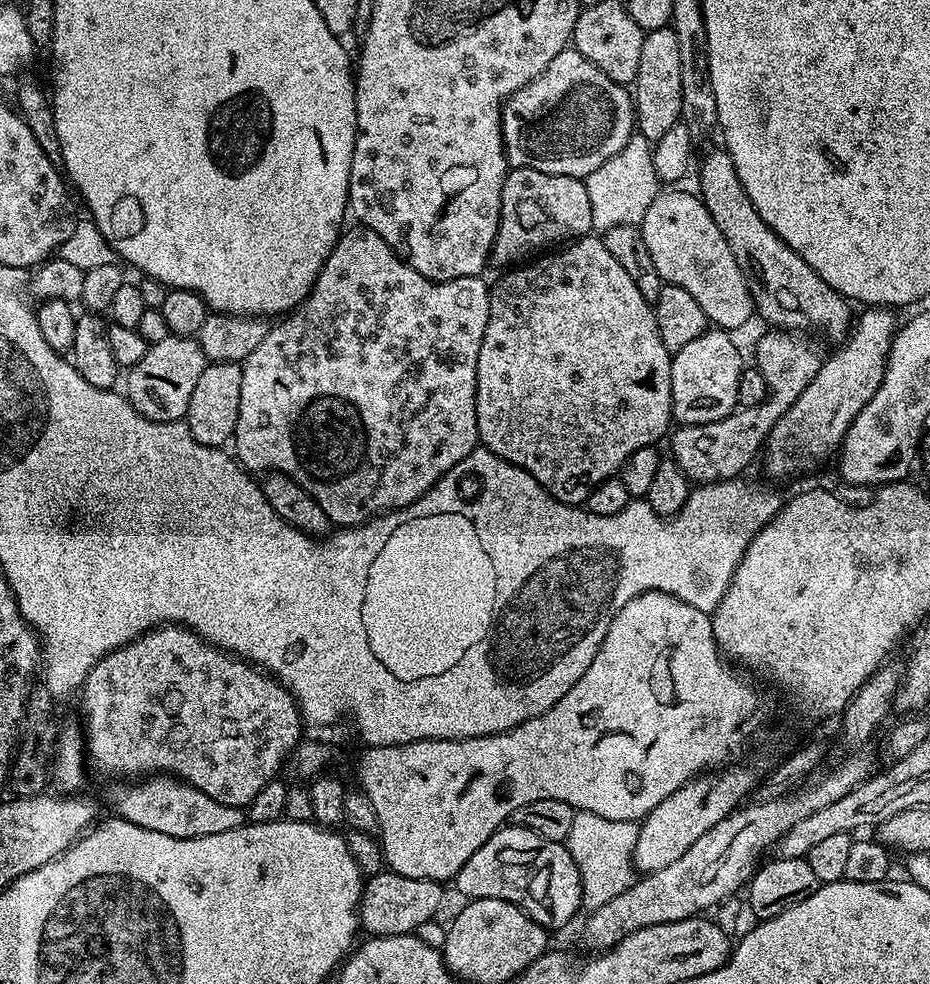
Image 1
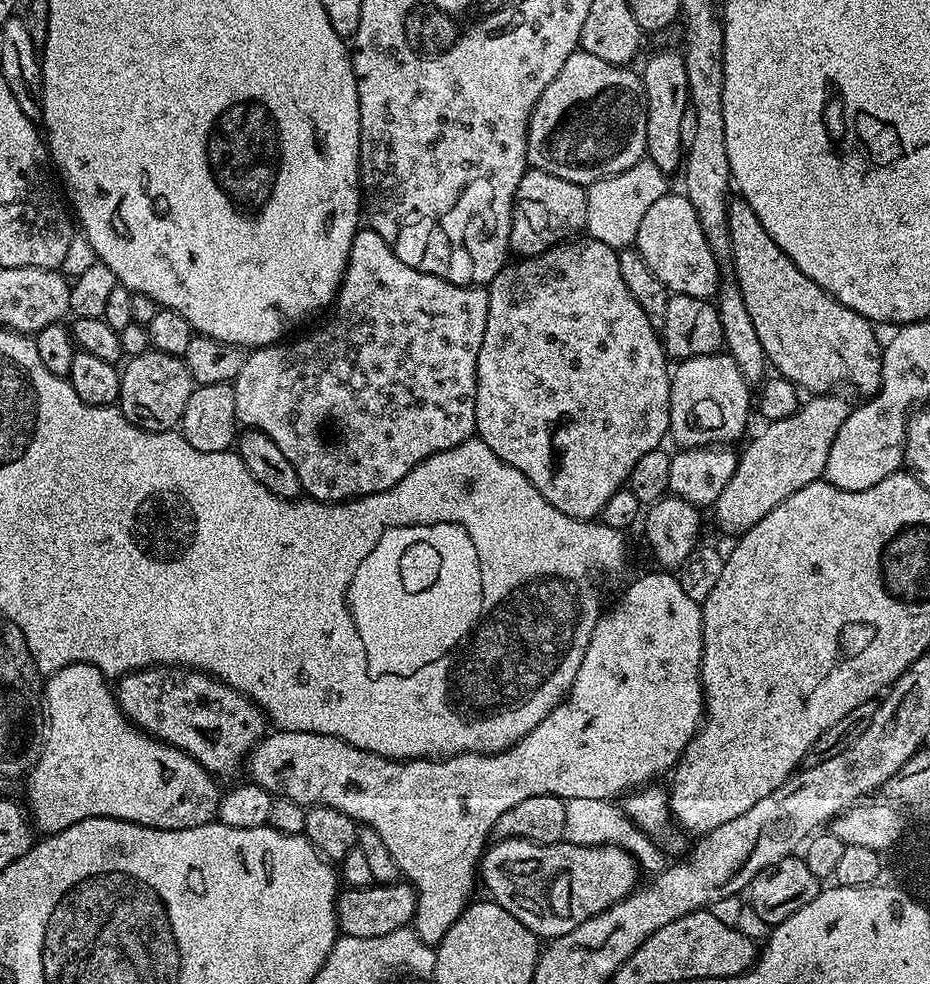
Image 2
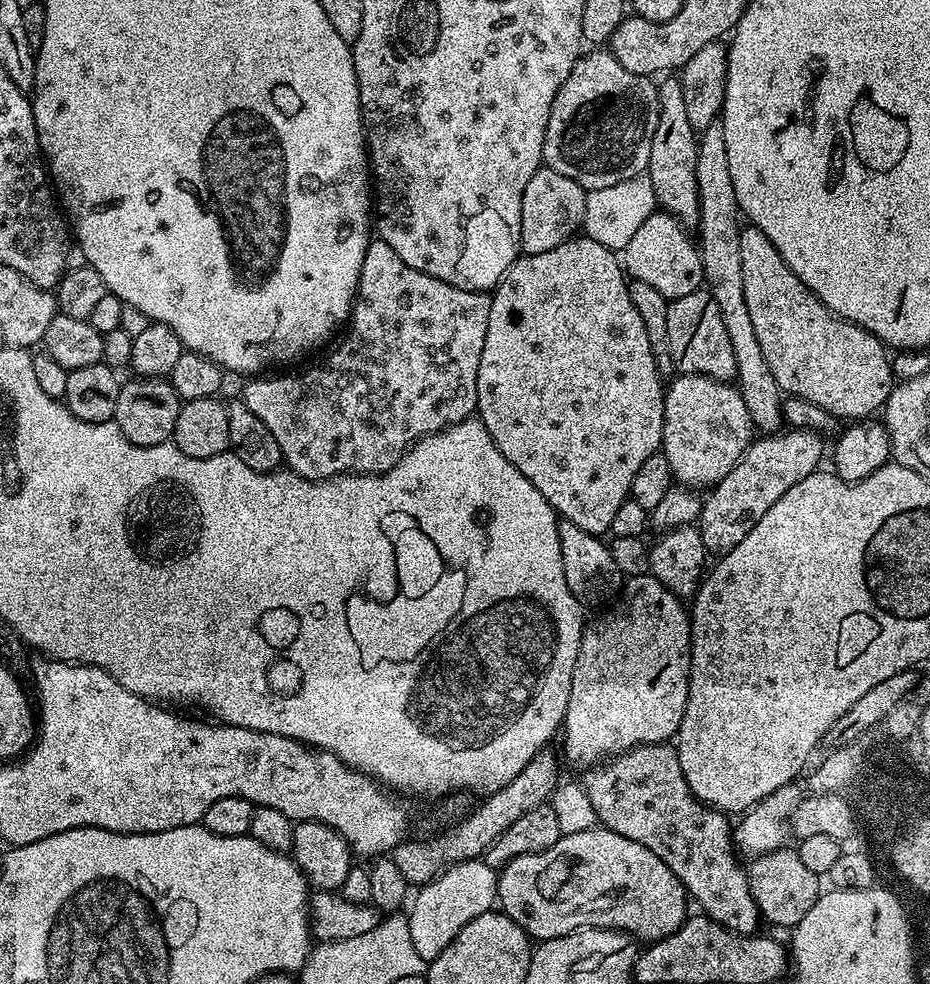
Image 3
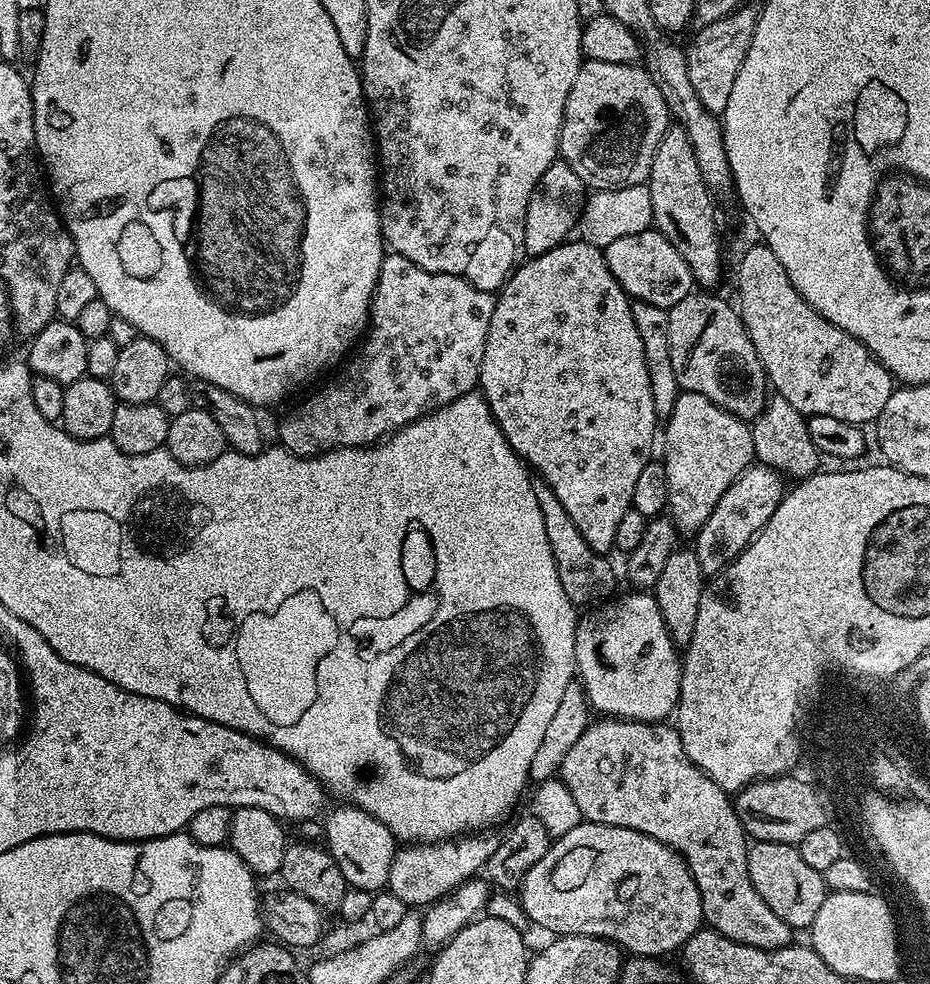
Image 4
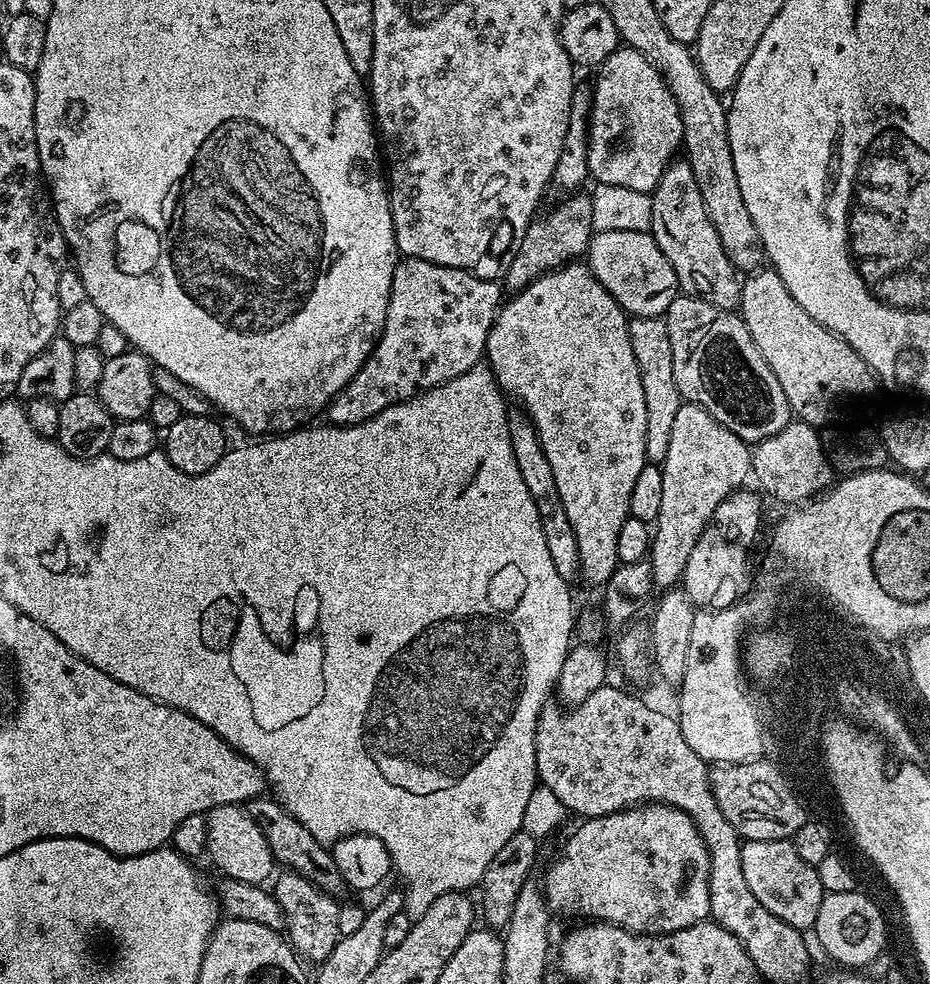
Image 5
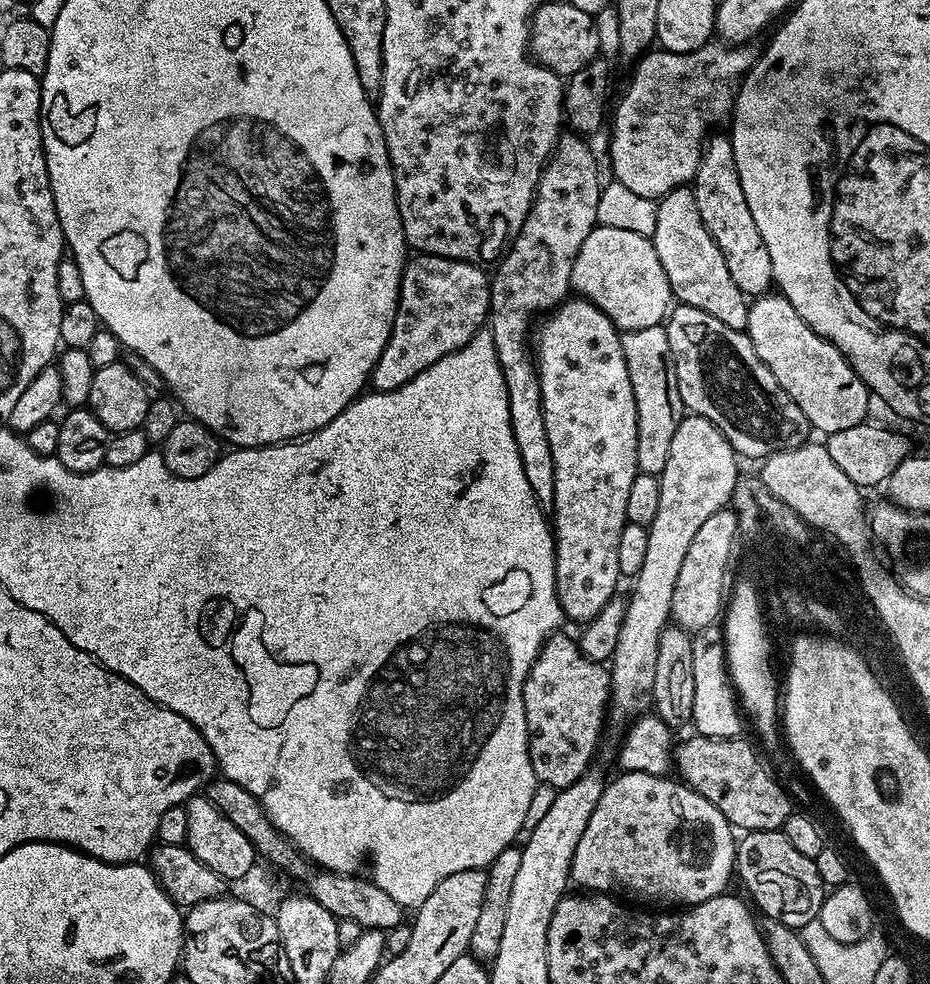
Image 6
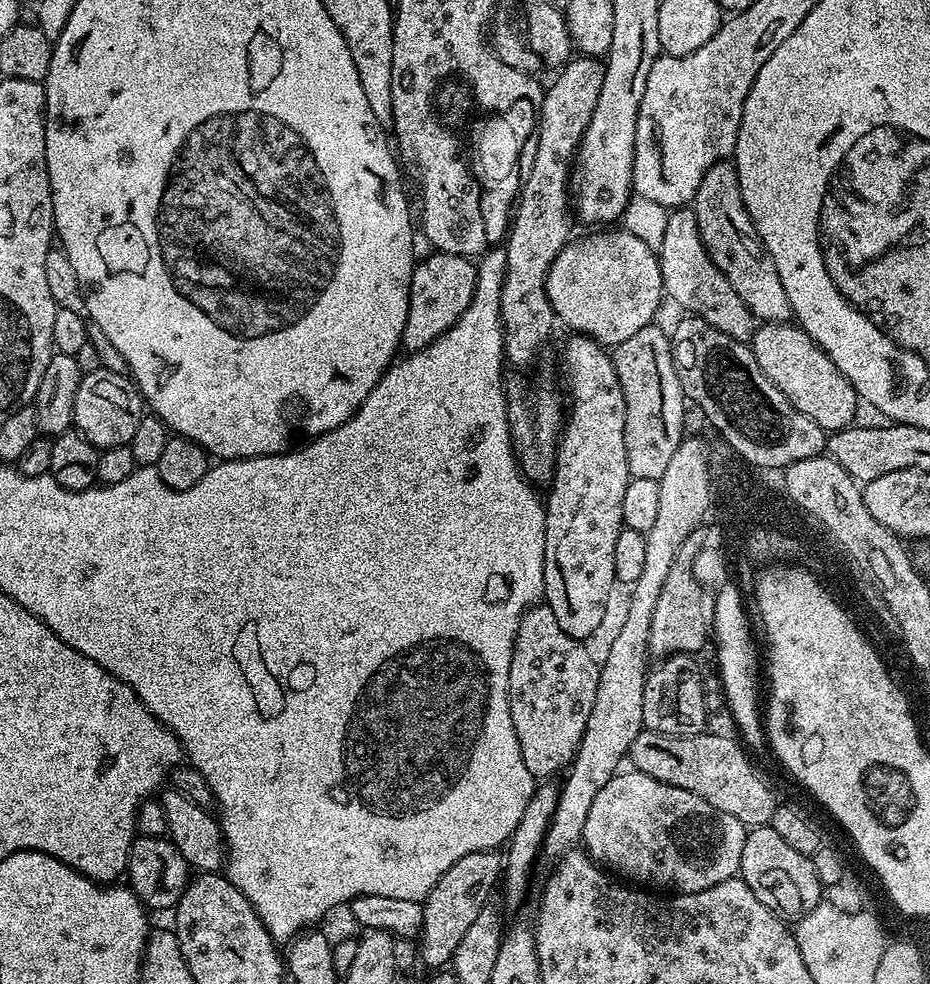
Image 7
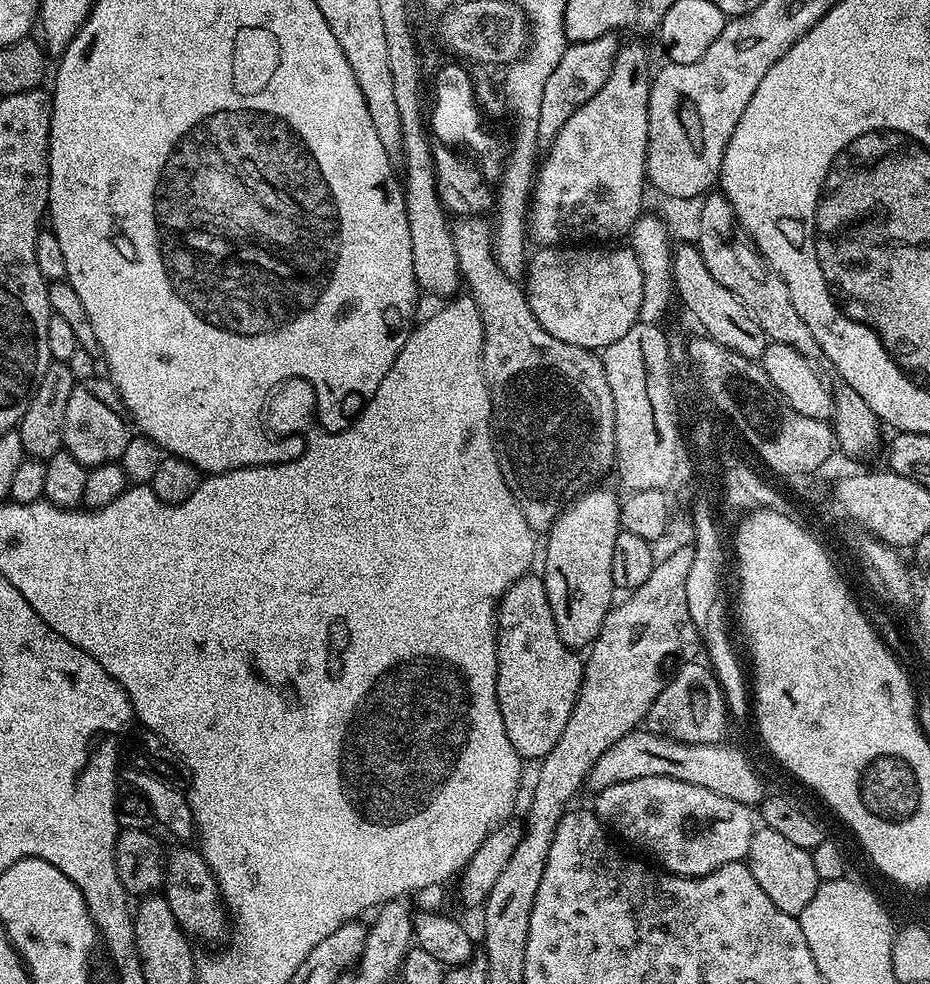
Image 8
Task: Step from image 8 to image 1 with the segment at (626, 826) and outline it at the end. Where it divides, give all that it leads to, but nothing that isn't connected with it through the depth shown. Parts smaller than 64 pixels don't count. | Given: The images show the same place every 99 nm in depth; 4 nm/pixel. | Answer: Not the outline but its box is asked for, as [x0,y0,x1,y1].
[454,826,582,930]

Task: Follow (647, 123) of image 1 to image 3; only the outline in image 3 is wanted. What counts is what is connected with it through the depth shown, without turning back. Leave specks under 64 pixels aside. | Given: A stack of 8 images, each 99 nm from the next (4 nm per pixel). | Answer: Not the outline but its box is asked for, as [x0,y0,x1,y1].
[646,78,700,226]

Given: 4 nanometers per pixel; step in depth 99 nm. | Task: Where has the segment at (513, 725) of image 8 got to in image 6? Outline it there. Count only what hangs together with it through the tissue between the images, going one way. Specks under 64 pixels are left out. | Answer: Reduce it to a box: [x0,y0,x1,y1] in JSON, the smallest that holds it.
[524,635,612,790]

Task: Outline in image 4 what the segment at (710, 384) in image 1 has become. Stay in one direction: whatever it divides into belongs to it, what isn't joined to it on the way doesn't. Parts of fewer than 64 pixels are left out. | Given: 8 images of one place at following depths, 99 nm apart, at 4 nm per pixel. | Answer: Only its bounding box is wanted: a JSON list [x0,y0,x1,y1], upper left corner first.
[662,391,756,534]

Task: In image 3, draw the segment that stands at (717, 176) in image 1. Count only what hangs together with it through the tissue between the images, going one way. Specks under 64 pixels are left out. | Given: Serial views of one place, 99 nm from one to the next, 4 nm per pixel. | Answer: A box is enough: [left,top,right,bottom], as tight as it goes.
[740,226,894,422]

